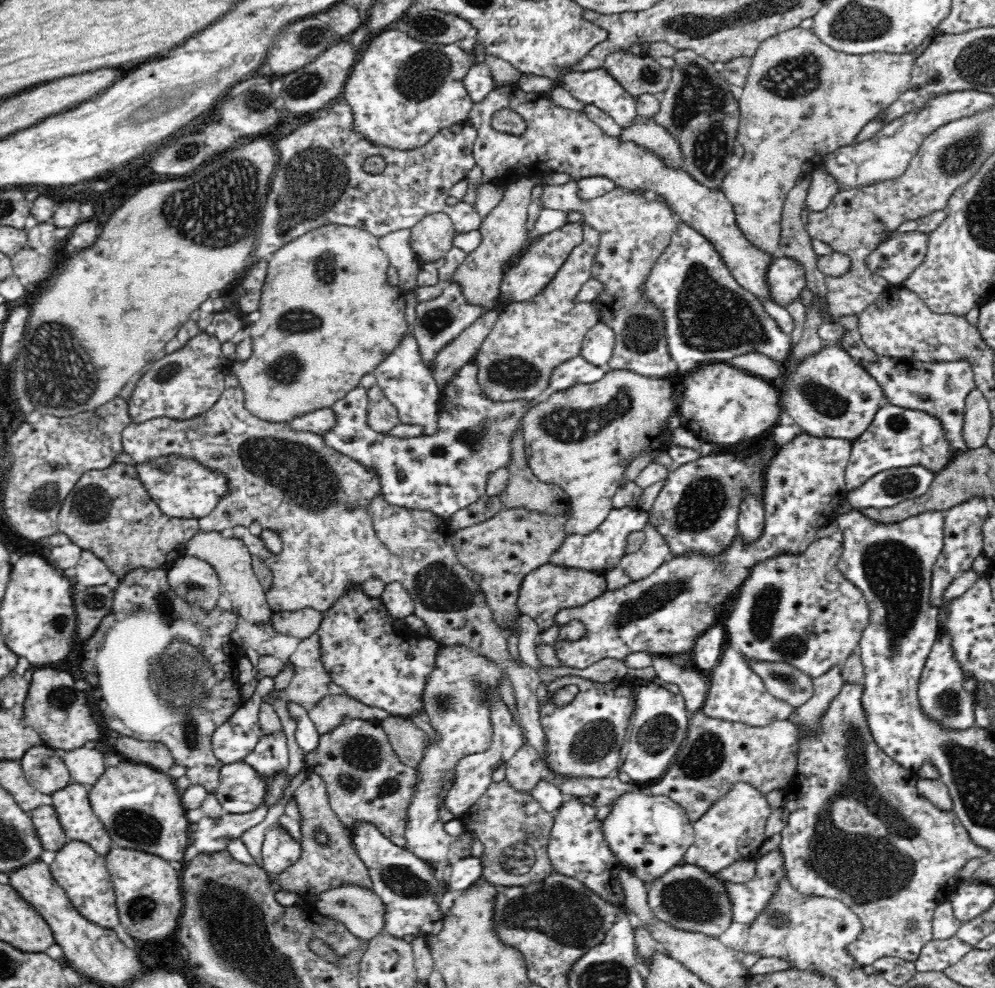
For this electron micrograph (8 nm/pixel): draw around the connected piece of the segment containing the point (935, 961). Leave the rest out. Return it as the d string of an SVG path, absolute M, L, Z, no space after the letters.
M955 935L943 940L930 940L920 952L919 958L914 962L919 972L941 972L957 964L968 952L976 946L966 944Z

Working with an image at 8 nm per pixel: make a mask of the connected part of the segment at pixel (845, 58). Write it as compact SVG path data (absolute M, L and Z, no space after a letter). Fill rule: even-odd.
M798 27L772 36L758 46L751 58L752 64L740 103L737 138L744 154L740 165L729 171L720 186L732 203L740 231L755 248L773 256L780 246L783 204L788 191L802 176L801 170L812 168L812 162L820 162L837 148L852 145L856 135L868 122L894 104L909 89L914 61L933 40L934 36L929 35L921 46L904 54L846 54L832 50L812 32Z

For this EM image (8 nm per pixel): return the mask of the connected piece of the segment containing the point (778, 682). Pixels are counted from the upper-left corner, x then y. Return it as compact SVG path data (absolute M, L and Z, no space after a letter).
M750 661L752 670L763 678L767 691L794 707L801 707L813 695L812 680L784 662Z

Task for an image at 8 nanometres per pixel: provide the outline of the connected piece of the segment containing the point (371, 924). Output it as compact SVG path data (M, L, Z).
M342 885L311 902L320 913L342 922L358 938L370 941L385 930L384 903L373 890Z

